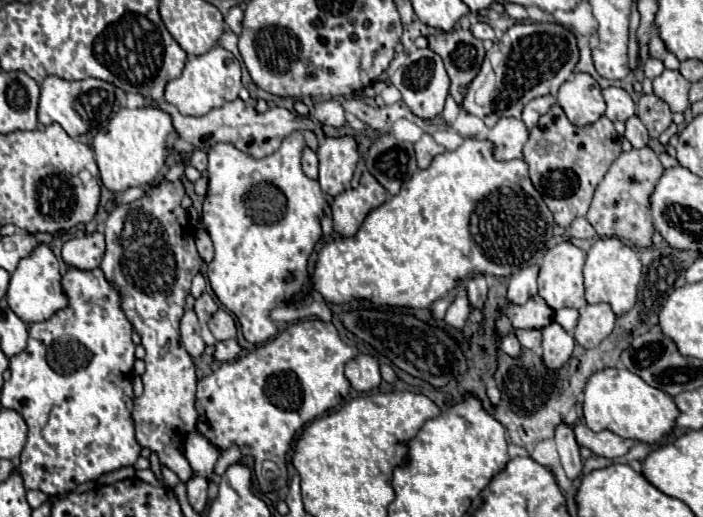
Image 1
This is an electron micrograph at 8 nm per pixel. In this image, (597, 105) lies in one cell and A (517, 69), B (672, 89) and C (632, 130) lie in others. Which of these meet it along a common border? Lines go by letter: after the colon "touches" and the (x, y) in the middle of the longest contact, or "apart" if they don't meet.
A: touches (563, 83)
B: apart
C: apart

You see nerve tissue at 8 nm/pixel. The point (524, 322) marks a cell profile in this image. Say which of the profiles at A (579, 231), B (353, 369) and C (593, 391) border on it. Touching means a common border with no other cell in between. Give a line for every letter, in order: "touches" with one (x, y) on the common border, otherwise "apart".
A: apart
B: apart
C: apart

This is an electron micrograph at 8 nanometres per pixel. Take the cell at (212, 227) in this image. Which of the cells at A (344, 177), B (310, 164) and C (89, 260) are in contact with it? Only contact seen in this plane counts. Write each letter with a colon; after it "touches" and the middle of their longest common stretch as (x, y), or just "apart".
A: touches (321, 189)
B: touches (302, 168)
C: apart

